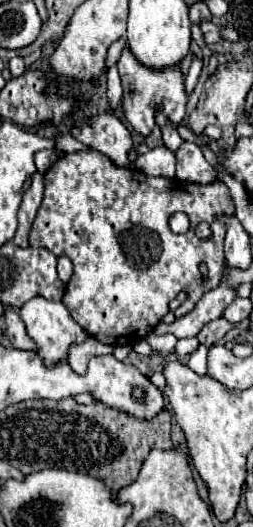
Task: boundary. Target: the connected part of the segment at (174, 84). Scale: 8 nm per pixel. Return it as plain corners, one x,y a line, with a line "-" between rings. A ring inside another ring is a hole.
129,49
123,51
117,67
119,67
121,81
123,81
123,111
125,111
129,125
133,127
133,131
141,133
143,137
151,135
151,131
155,127
155,103
163,105
163,111
173,125
179,125
185,119
187,93
183,89
185,79
183,79
183,73
179,71
179,67
171,67
165,71
153,71
153,69
141,67
141,63
137,63
137,59
133,57
133,53

